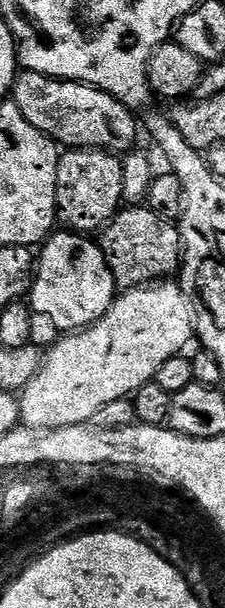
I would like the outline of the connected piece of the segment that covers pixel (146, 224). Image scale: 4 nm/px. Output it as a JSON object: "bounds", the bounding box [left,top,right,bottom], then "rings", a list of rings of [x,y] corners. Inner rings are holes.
{"bounds":[103,205,183,288],"rings":[[[137,205],[132,208],[133,212],[128,215],[125,209],[117,212],[115,218],[109,222],[108,227],[103,232],[103,250],[106,257],[109,258],[109,267],[113,270],[118,284],[122,288],[139,287],[150,282],[149,275],[157,275],[153,277],[173,277],[177,271],[177,266],[181,263],[181,251],[183,252],[183,244],[179,234],[179,227],[176,222],[170,221],[145,205]]]}

